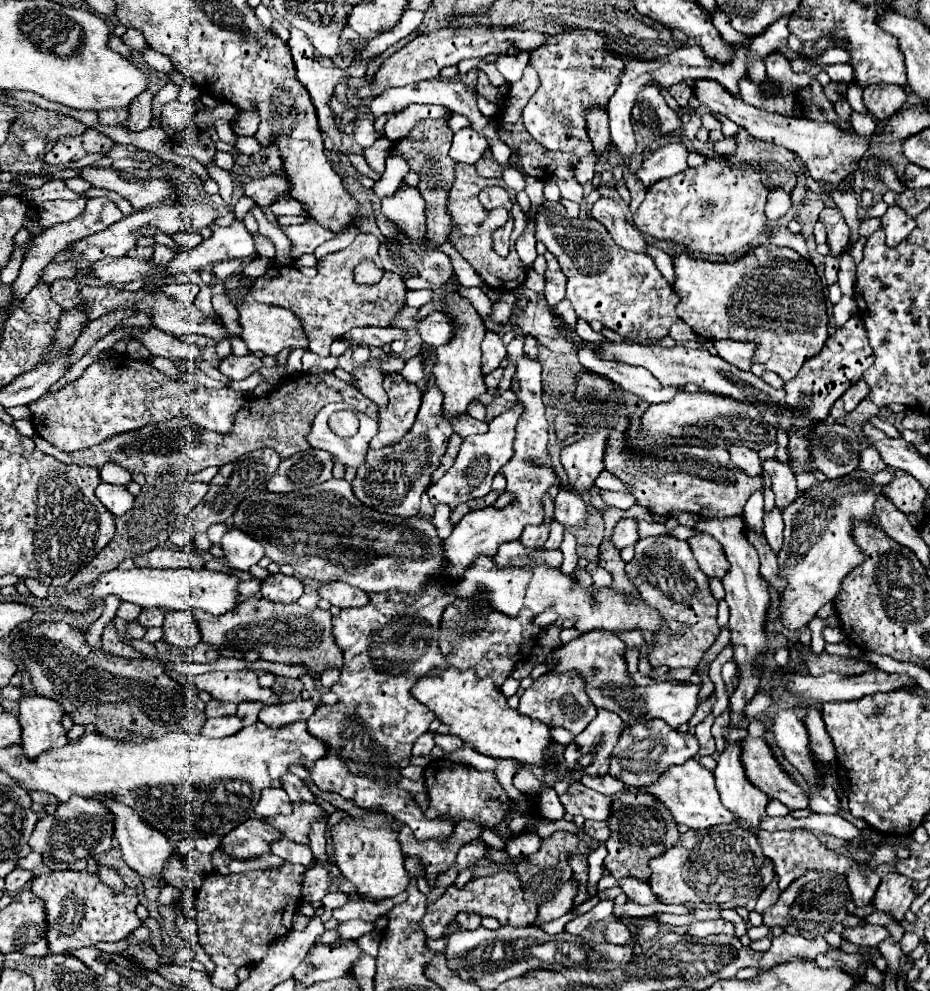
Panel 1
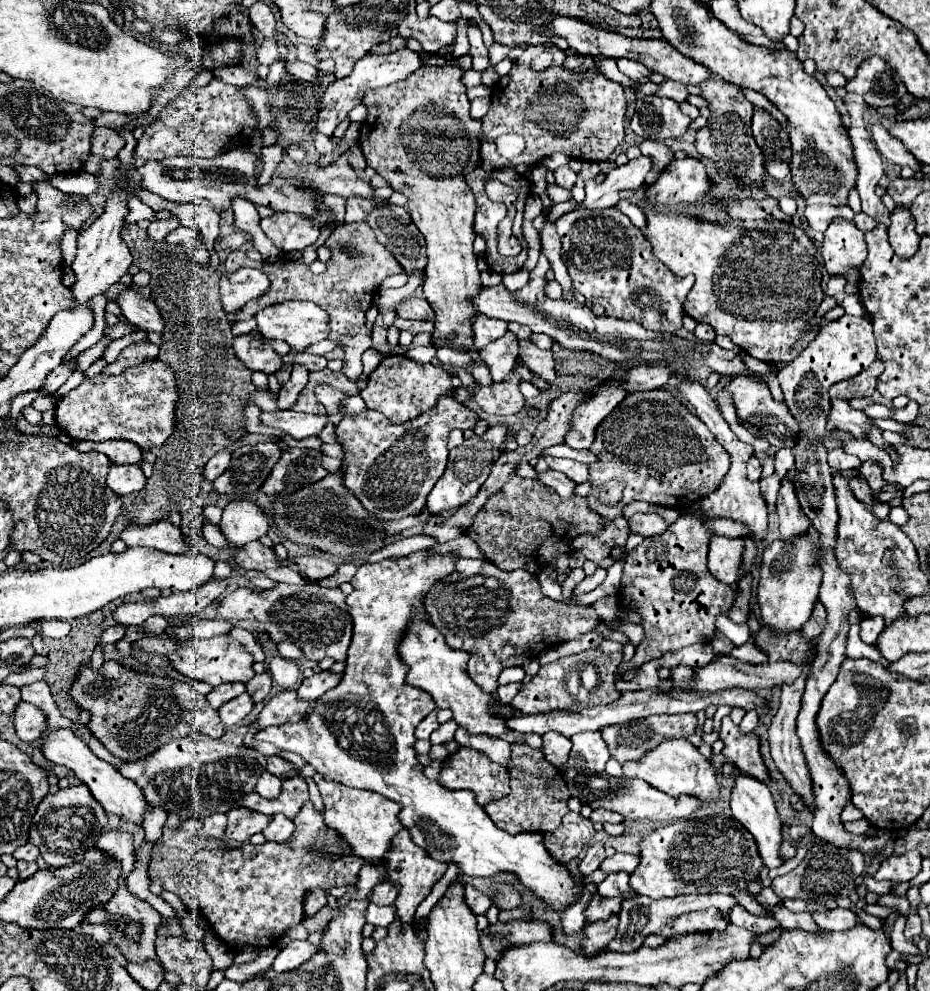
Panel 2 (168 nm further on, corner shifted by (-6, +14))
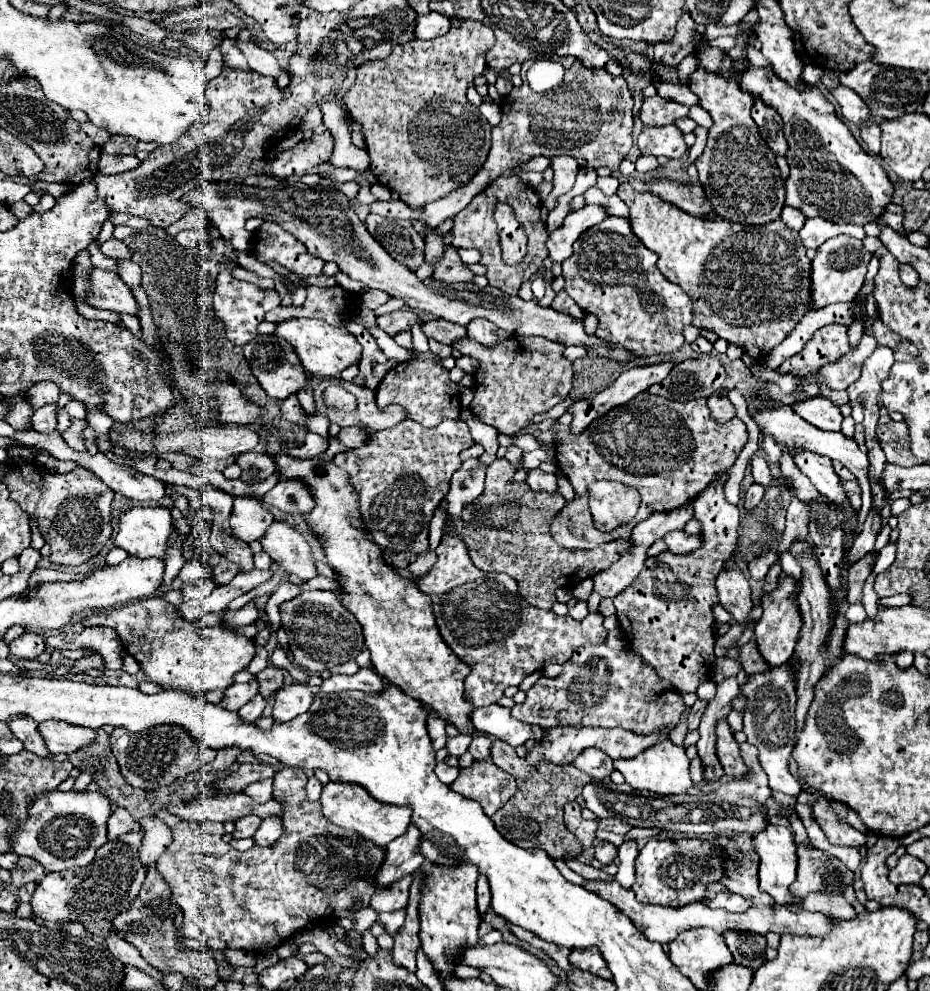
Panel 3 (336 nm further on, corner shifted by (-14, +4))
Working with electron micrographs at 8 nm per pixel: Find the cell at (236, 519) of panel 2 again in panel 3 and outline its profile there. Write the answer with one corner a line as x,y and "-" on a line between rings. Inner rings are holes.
252,496
234,498
232,516
230,516
230,528
234,538
244,540
248,544
254,540
260,540
272,522
274,522
274,516
258,502
258,498
252,498

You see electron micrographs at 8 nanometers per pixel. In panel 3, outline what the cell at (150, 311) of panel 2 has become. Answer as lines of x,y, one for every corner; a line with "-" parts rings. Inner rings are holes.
94,268
94,272
90,274
90,282
92,282
92,292
86,300
90,306
112,310
118,314
138,316
140,306
134,300
128,286
120,280
120,276

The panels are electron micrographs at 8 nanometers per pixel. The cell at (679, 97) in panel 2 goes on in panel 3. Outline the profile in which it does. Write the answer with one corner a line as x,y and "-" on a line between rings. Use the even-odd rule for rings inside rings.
652,96
652,98
644,100
644,104
640,108
640,118
642,118
644,126
664,126
678,118
688,116
688,112
690,112
690,108
680,102

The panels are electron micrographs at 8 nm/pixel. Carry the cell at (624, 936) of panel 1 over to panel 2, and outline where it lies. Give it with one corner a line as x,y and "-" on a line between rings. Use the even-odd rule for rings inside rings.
618,916
610,918
610,922
592,922
592,924
584,926
584,938
580,942
580,946
582,946
580,952
588,958
602,954
606,950
608,942
614,938
616,926
618,926

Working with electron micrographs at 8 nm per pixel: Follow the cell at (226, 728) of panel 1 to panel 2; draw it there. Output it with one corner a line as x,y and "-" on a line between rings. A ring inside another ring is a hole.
240,694
240,696
232,698
230,702
226,702
218,712
220,712
222,724
226,728
232,728
238,722
242,722
250,714
252,708
254,708
254,700
250,698
250,694

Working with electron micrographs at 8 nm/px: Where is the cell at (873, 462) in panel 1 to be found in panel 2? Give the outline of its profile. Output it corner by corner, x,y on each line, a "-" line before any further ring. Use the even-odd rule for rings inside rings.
864,462
864,464
860,466
860,472
862,472
862,476
866,478
872,494
878,494
878,492
882,490
882,486
886,486
886,482
882,480
882,472
880,472
878,466
874,466
872,462

